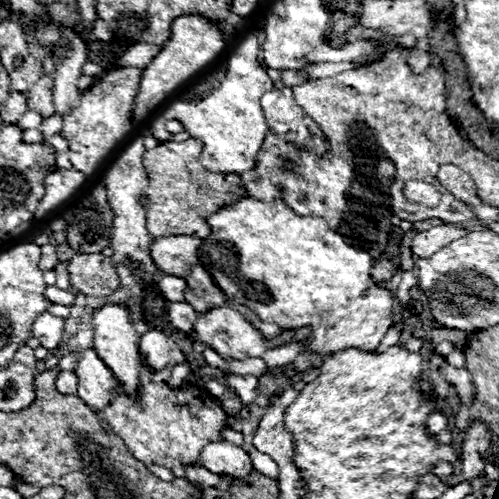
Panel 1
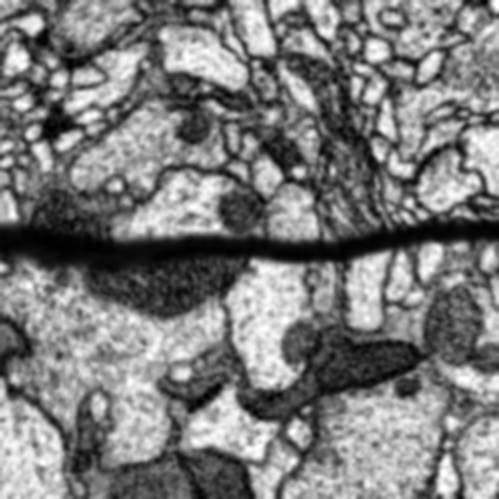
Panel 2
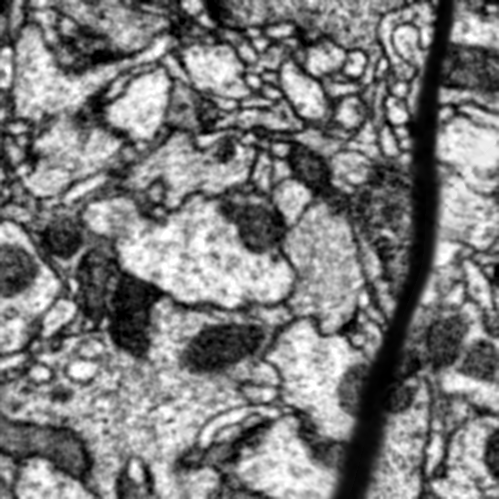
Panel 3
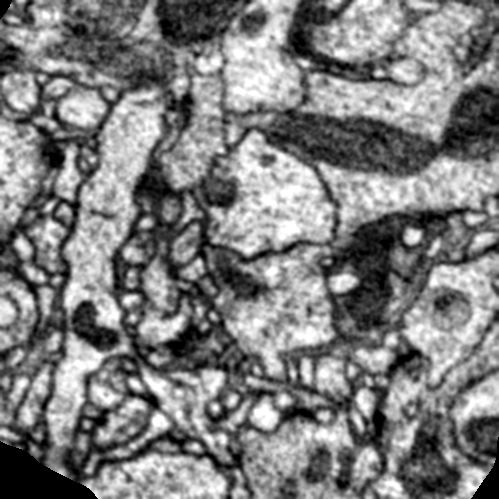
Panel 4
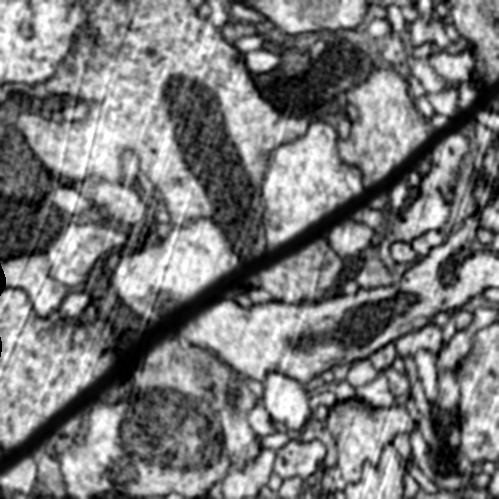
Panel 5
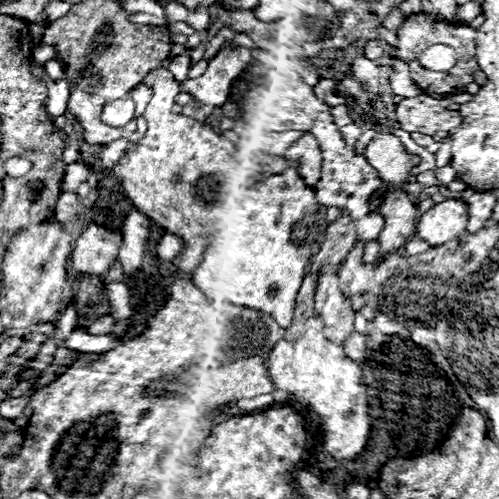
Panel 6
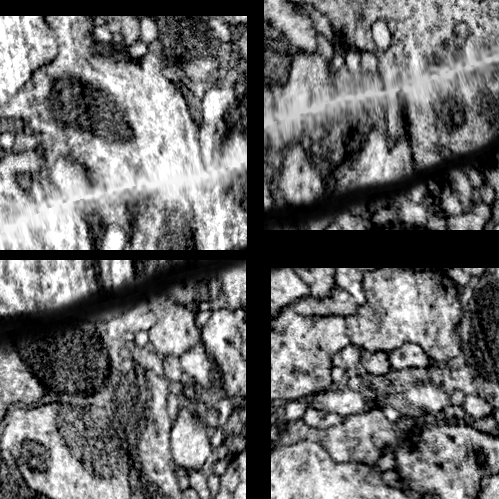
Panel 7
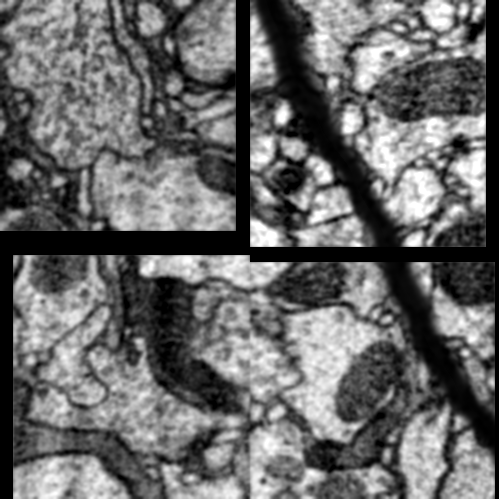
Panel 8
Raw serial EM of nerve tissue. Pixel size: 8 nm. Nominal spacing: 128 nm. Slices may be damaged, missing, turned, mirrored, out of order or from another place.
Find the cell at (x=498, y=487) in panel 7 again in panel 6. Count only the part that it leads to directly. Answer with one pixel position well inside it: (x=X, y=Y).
(x=440, y=2)

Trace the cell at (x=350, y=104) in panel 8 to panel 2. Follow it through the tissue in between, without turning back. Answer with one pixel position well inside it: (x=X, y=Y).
(x=377, y=87)

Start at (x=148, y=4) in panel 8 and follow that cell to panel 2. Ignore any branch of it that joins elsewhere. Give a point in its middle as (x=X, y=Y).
(x=197, y=51)

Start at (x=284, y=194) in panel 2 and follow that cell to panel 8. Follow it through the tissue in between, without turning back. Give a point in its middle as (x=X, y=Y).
(x=340, y=273)

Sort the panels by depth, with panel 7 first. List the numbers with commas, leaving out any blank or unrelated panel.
7, 6, 4, 5, 2, 3, 1, 8

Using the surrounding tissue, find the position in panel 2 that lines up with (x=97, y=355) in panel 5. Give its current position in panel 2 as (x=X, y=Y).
(x=340, y=406)

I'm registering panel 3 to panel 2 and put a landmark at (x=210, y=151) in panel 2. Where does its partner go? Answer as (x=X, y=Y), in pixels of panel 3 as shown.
(x=237, y=175)

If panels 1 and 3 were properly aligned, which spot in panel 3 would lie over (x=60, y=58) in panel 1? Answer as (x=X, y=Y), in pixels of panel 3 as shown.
(x=446, y=333)

